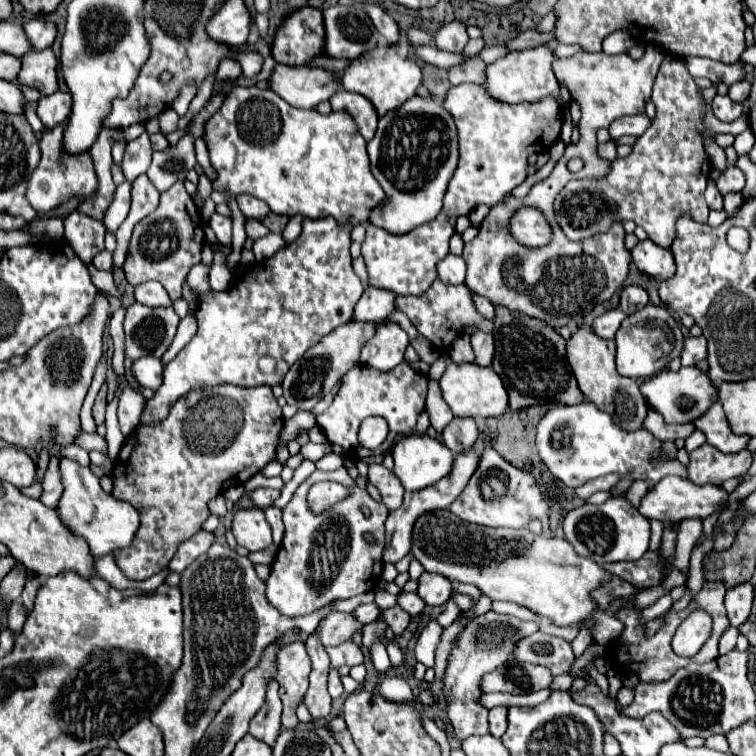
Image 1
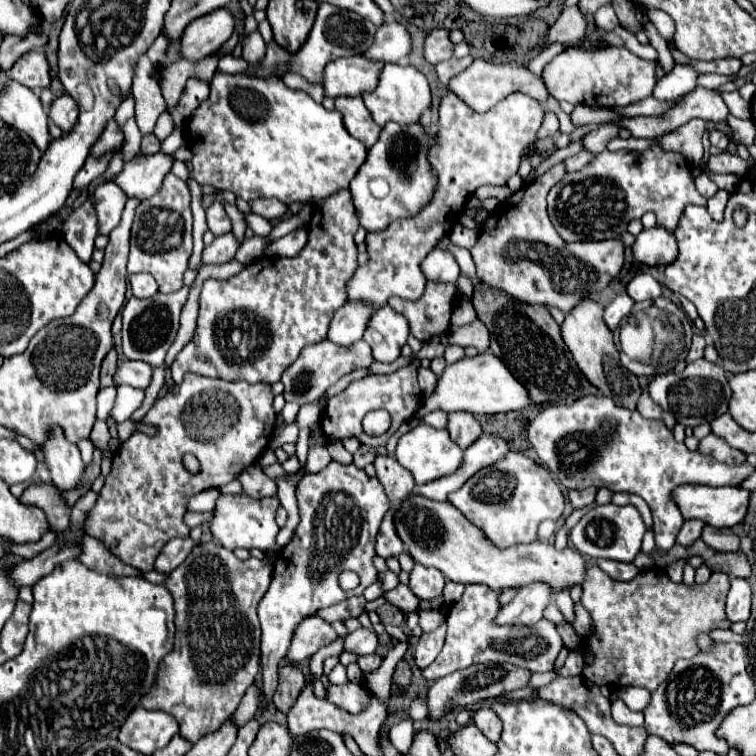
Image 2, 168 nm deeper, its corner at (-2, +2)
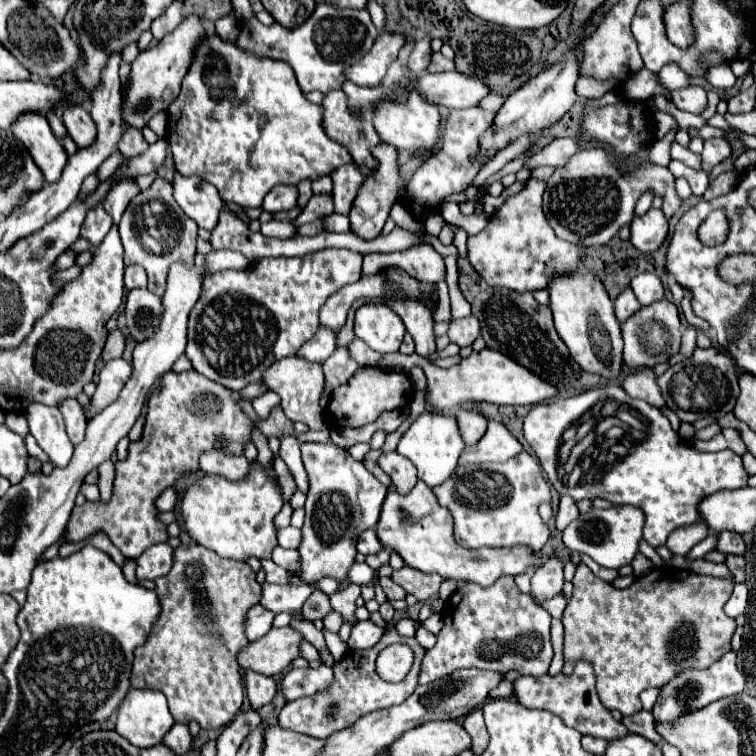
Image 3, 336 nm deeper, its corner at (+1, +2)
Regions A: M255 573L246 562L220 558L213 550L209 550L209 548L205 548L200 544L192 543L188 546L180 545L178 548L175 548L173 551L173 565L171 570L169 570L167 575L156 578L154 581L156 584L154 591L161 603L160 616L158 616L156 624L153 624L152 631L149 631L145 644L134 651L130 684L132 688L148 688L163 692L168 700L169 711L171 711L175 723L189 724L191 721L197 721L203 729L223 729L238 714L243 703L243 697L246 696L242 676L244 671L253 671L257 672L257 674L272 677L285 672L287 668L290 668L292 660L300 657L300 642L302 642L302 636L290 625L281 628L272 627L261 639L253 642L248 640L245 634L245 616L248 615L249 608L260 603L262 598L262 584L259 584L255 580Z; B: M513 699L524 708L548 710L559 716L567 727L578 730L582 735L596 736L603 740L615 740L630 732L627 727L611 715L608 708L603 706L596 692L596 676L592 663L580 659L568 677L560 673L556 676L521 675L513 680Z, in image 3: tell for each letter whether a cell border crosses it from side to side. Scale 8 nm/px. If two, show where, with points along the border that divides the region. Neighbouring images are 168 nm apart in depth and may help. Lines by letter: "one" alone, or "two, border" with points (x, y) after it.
A: two, border (249, 641), (236, 654), (236, 662), (243, 671)
B: one

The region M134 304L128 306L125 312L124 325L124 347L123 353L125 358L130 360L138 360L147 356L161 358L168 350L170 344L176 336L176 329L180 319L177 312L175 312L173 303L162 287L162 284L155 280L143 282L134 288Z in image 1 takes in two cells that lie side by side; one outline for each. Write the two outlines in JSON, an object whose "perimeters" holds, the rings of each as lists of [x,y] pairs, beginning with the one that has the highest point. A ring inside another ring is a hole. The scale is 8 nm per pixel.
{"perimeters":[[[[155,280],[143,282],[134,288],[134,298],[139,304],[151,307],[173,306],[166,289]]],[[[134,302],[125,308],[125,358],[161,358],[176,336],[180,319],[173,306],[151,307]]]]}

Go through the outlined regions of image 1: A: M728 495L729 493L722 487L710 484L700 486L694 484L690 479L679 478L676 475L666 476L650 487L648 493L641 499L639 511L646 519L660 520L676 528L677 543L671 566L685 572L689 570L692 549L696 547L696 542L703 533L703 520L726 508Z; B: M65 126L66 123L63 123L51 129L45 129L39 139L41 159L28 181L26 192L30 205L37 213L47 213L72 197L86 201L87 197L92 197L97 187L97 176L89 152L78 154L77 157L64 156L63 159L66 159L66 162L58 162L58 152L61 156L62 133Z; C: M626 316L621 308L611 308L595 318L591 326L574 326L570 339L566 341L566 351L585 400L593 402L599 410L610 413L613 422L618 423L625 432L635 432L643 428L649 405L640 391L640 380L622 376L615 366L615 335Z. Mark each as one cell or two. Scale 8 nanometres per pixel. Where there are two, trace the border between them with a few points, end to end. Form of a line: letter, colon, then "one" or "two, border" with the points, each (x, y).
A: two, border (702, 521), (698, 518), (685, 518), (674, 526)
B: one
C: two, border (592, 325), (591, 327), (602, 337), (614, 339)

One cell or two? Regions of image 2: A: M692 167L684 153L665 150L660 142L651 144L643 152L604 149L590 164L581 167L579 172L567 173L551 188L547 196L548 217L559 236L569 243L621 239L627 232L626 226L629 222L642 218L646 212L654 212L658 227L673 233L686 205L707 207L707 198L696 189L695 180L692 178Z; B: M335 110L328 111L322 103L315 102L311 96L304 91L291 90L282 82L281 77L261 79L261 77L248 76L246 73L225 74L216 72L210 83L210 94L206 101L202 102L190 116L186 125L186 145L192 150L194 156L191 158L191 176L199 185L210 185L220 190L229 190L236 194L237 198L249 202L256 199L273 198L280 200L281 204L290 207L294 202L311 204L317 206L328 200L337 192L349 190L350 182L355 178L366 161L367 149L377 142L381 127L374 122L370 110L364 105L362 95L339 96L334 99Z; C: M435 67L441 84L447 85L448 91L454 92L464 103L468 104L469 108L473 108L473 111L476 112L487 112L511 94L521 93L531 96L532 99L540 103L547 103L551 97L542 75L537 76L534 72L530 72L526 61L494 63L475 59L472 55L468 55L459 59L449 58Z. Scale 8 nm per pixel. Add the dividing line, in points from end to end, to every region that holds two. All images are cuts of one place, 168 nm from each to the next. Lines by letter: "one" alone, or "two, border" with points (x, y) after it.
A: one
B: two, border (335, 110), (342, 117), (343, 125), (347, 131), (367, 148)
C: two, border (474, 58), (468, 67), (456, 74), (447, 84)

